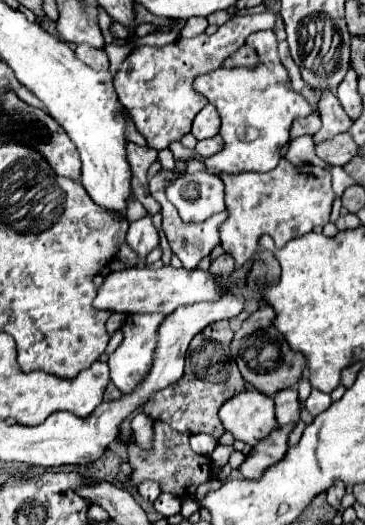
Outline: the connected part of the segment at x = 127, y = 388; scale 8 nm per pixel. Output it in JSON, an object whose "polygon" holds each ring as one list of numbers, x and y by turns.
{"polygon":[[127,316,123,324,123,342,119,348,109,356,109,370,111,370,111,380,115,386,123,392,129,394,133,392,145,378,145,374,151,370,153,358,155,358,155,346,157,346,157,330,161,326,165,316]]}

